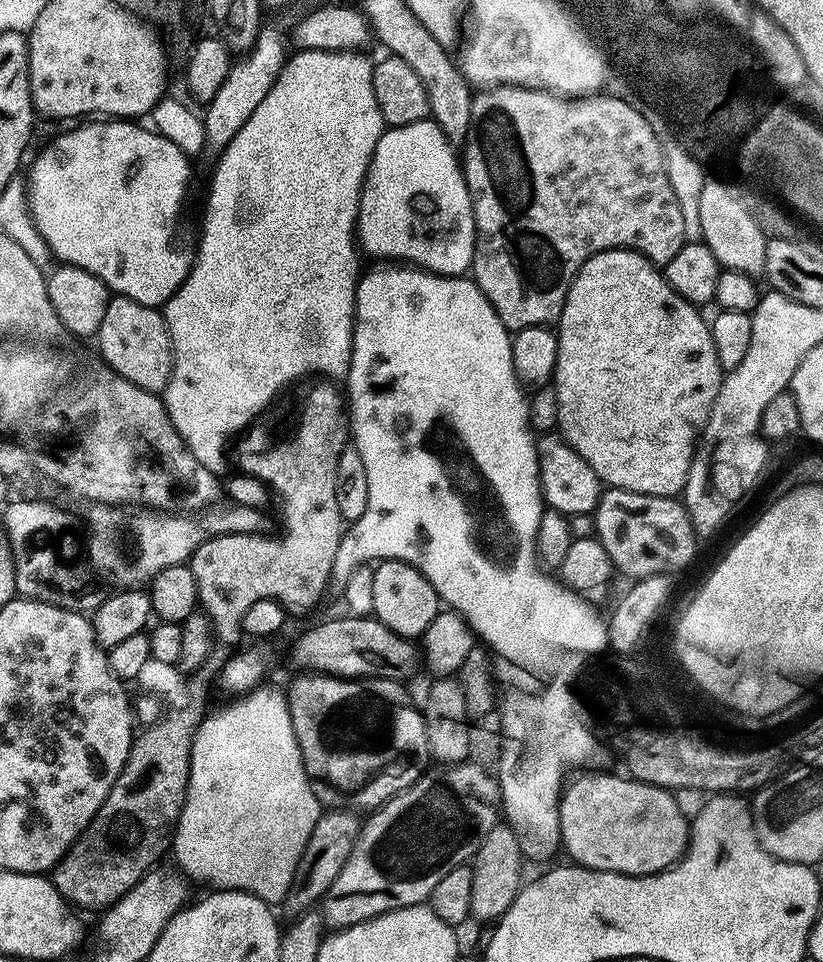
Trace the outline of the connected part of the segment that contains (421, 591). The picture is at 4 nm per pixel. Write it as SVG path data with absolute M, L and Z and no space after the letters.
M382 560L373 567L375 619L382 621L394 634L409 638L423 637L426 626L442 610L440 595L426 582L426 578L414 566L401 560Z

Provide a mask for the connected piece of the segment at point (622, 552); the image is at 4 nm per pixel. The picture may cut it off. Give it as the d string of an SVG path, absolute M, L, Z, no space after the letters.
M608 488L596 503L594 513L596 529L594 535L606 546L606 554L610 554L612 567L617 573L632 576L633 581L644 580L648 576L669 573L670 568L684 568L694 558L696 552L696 531L692 521L679 499L671 496L647 496L621 488Z

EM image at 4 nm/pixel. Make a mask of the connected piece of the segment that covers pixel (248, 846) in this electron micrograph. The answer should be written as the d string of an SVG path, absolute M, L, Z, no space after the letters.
M264 684L252 689L242 697L235 699L238 701L228 708L222 708L214 713L211 711L200 723L195 738L192 740L191 773L188 775L187 796L184 799L179 822L173 832L170 850L172 855L174 854L177 869L189 879L194 878L204 882L214 890L249 892L259 897L260 900L266 901L270 906L274 906L281 903L294 886L297 866L305 852L306 843L310 840L314 826L321 818L322 807L320 808L320 802L312 788L312 780L308 777L301 760L301 751L293 730L287 695L282 690L280 692L269 686Z

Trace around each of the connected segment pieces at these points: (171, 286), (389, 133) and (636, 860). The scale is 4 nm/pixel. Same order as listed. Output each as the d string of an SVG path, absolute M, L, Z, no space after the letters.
M108 118L103 121L105 124L84 124L81 128L72 128L69 132L64 132L49 148L44 148L40 152L40 157L32 164L32 169L26 175L28 209L31 212L32 220L36 224L40 236L48 244L51 255L60 264L73 264L82 270L90 270L116 296L125 296L134 302L138 302L147 308L159 309L167 304L173 294L182 286L182 282L188 277L190 267L190 256L184 252L179 252L171 240L176 236L176 215L180 212L180 207L184 204L184 195L188 192L188 175L192 168L188 165L189 157L174 142L160 135L151 127L139 128L139 123L131 119Z
M429 118L419 120L413 124L403 124L401 128L389 127L380 136L378 146L368 164L368 174L364 178L364 189L360 191L360 216L356 219L358 244L372 256L381 256L384 262L407 262L425 272L435 272L438 276L463 277L471 269L472 255L476 245L476 223L472 217L472 195L468 193L468 183L464 180L461 161L452 153L453 145L444 131L436 125L436 121Z
M596 772L593 776L578 777L563 789L560 798L560 843L572 859L569 861L581 868L617 872L623 876L653 876L671 868L684 855L690 840L690 820L684 817L679 802L672 797L675 795L669 789L624 776Z

